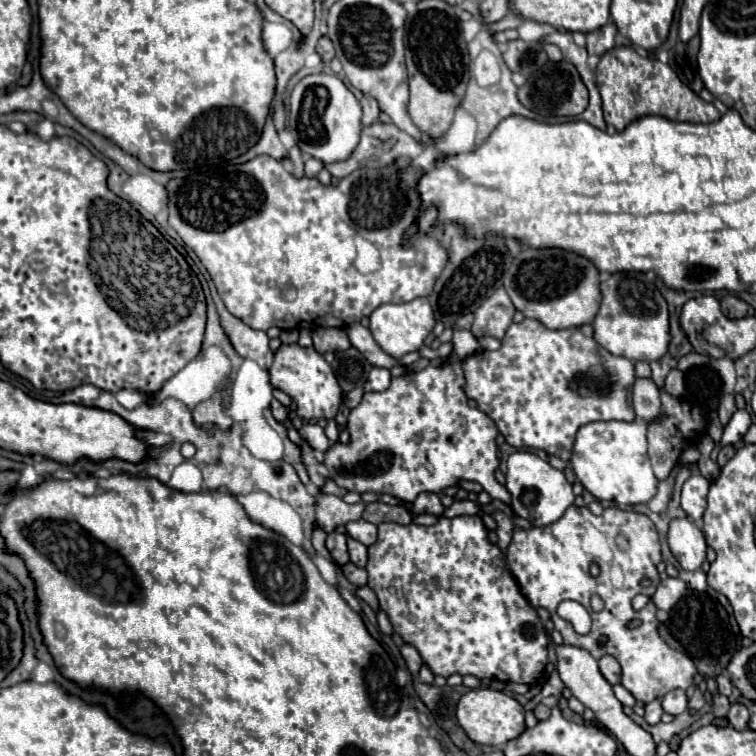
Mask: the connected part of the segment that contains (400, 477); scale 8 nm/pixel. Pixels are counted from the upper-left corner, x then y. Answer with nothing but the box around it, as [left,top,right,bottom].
[324,361,508,503]

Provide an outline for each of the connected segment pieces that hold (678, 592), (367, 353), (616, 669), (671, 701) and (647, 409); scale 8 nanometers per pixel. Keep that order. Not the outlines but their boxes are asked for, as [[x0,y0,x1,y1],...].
[[652,577,686,611],[346,323,398,369],[600,655,620,685],[662,689,688,715],[632,379,660,423]]

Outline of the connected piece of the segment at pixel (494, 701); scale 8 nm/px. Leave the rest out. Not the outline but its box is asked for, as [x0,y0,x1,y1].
[456,687,524,747]

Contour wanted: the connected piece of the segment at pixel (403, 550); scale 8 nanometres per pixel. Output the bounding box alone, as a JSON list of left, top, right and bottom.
[366,515,548,685]

